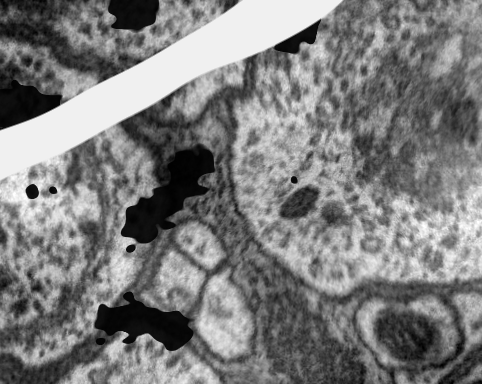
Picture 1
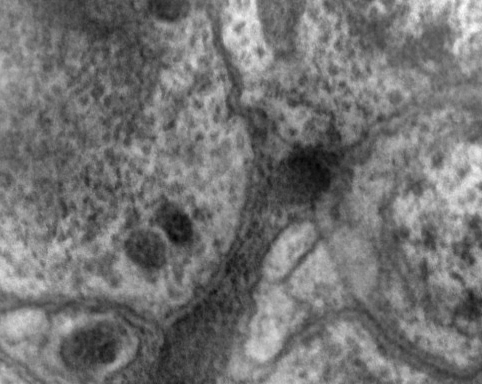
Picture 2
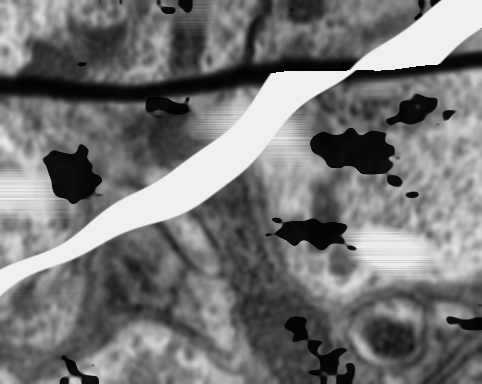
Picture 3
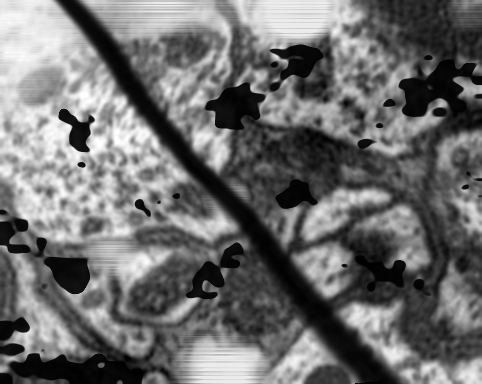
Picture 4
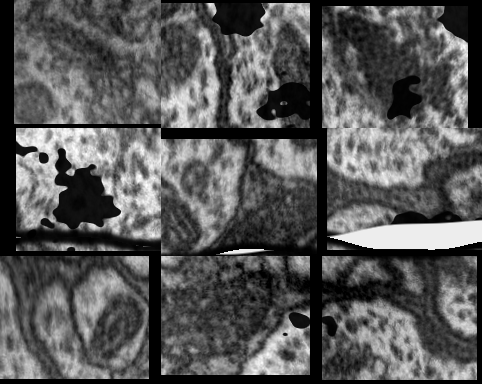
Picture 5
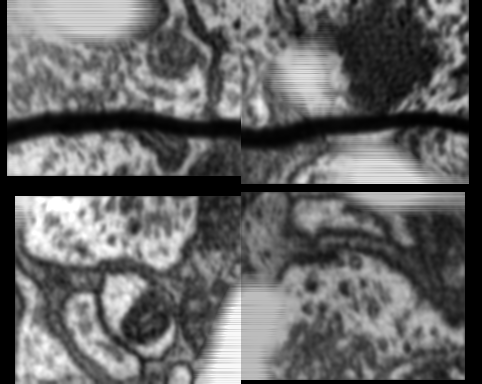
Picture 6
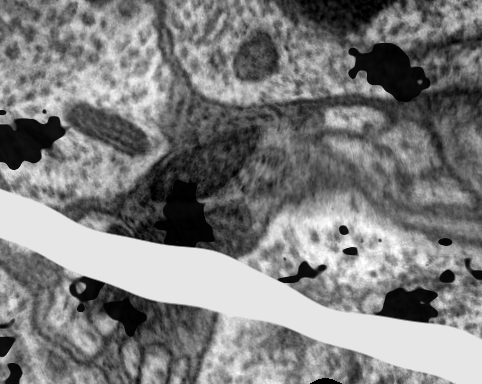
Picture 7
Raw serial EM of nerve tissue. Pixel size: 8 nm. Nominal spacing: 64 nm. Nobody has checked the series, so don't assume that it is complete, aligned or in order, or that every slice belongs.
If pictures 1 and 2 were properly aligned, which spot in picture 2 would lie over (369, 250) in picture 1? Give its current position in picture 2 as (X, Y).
(113, 283)

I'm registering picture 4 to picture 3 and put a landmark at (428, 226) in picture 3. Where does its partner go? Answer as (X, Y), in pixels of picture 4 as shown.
(88, 189)

